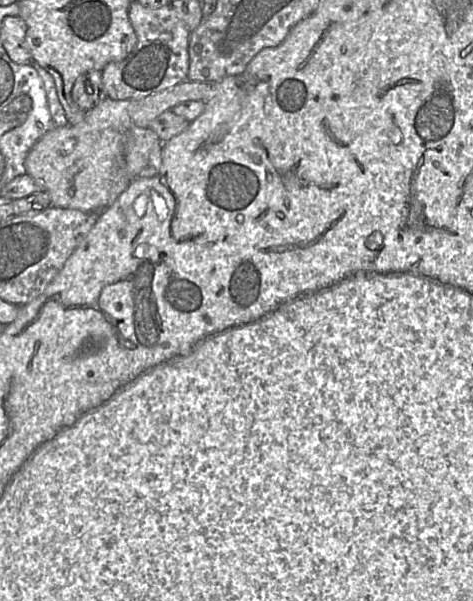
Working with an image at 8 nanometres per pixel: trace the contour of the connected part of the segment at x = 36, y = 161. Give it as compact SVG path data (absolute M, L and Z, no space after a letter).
M105 98L86 112L79 124L54 126L46 132L29 151L25 160L26 172L49 194L51 206L101 212L111 206L130 184L124 159L125 139L130 128L130 101Z

